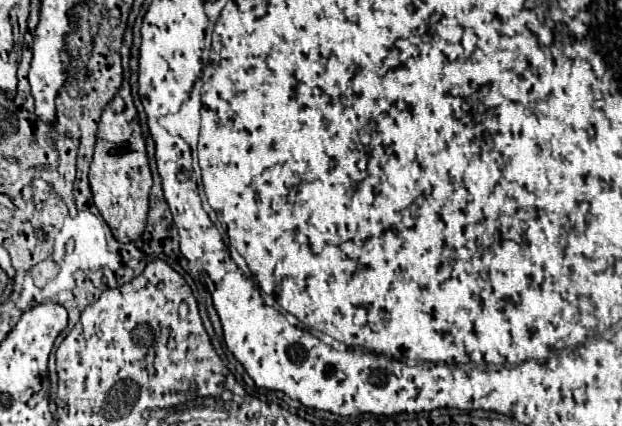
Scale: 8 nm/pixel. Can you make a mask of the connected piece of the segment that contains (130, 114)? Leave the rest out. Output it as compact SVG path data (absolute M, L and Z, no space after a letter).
M125 80L119 96L125 100L123 112L113 112L111 106L105 106L99 128L97 128L97 144L89 170L89 186L93 194L93 204L101 212L103 220L111 228L115 240L133 242L141 238L147 224L149 210L149 190L151 190L151 170L149 158L145 150L145 138L141 134L141 126L137 120L137 110L131 98L131 86Z

